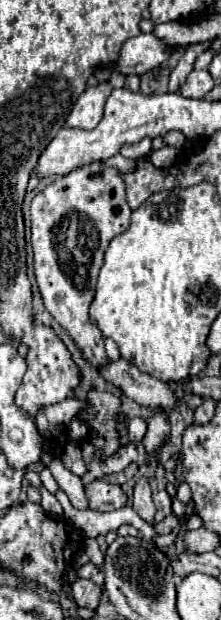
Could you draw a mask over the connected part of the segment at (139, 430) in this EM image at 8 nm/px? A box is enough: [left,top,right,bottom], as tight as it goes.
[128,417,146,443]

